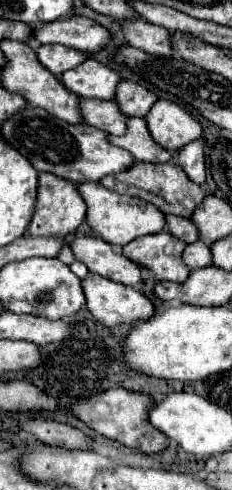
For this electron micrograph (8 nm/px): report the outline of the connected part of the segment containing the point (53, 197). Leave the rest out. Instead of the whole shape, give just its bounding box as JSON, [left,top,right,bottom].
[25,174,85,238]

